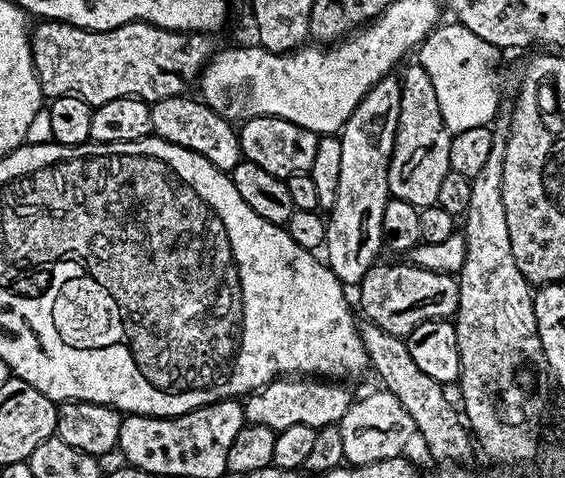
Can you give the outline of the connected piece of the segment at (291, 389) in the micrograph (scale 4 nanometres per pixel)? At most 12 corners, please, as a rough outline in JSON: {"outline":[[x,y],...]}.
{"outline":[[280,378],[242,401],[278,434],[338,425],[353,393],[327,378]]}

